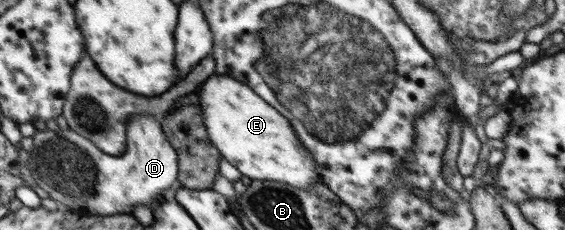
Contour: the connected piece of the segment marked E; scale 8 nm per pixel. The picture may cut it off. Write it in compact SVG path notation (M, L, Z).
M214 72L198 88L197 95L211 143L244 176L286 183L307 191L316 183L323 183L314 157L303 148L290 121L246 84Z

